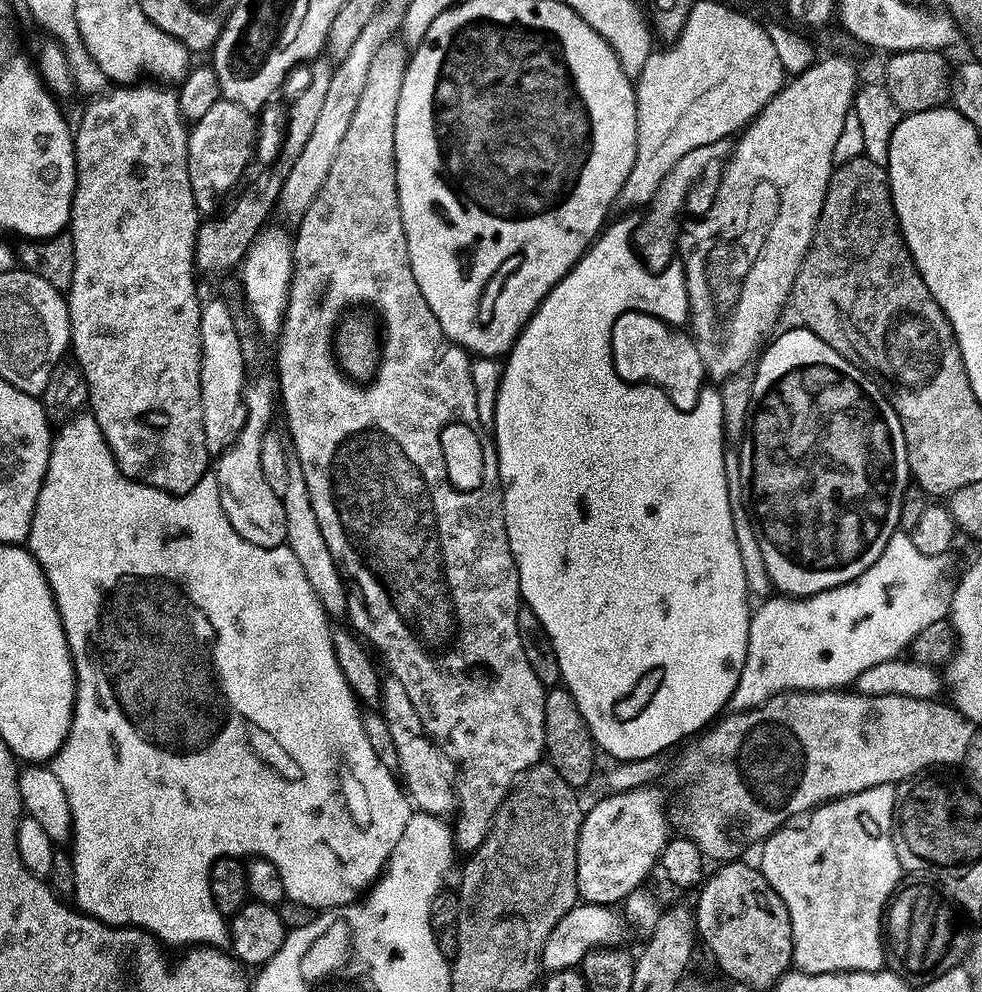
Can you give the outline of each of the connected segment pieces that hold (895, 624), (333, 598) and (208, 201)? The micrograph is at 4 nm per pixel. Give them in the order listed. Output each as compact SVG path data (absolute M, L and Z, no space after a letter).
M898 530L892 535L890 542L886 542L886 550L882 550L882 554L878 554L878 558L858 578L854 578L842 586L831 588L825 592L819 592L813 596L789 598L783 594L776 594L771 598L761 599L759 603L757 603L760 604L757 608L755 605L748 622L748 649L746 650L746 660L740 671L740 681L730 701L731 707L735 709L735 711L745 712L748 708L756 708L760 704L765 704L771 696L776 696L780 692L814 692L826 688L840 690L855 682L864 670L870 670L870 666L878 666L878 662L897 659L897 657L903 653L900 651L902 651L903 648L905 651L905 649L911 645L913 638L922 630L926 630L926 626L930 626L936 620L943 620L949 615L949 599L946 597L946 592L944 594L943 590L940 589L940 583L944 580L944 563L946 563L945 557L918 554L911 535L909 535L907 531Z
M294 458L289 459L287 464L289 477L286 482L286 494L281 497L283 510L286 511L286 540L285 545L292 549L294 556L306 572L307 581L311 589L319 598L320 604L329 617L336 618L342 615L348 606L348 591L345 579L343 578L339 565L330 554L329 547L322 530L318 527L318 520L315 517L314 508L311 505L310 494L306 488L306 480L303 477L301 464Z
M220 99L210 106L207 114L202 114L200 120L191 125L188 133L188 169L190 170L190 190L194 190L196 211L201 214L212 214L220 204L220 196L224 196L240 180L240 175L248 168L252 160L252 147L256 144L256 124L253 113L247 112L229 100Z

